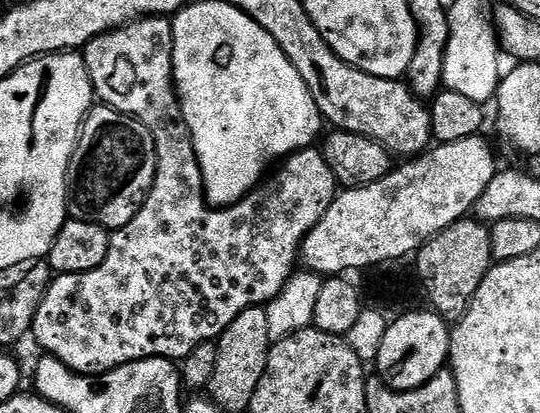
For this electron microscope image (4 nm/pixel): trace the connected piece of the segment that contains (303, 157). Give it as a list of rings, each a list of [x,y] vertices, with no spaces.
[[[142,17],[134,22],[126,23],[123,27],[118,27],[115,31],[107,31],[104,35],[96,35],[90,43],[86,43],[83,48],[83,58],[89,76],[93,82],[93,90],[96,98],[104,106],[113,107],[121,111],[124,115],[130,115],[132,119],[137,119],[151,133],[155,141],[157,150],[157,176],[153,182],[153,188],[149,190],[149,195],[145,198],[145,206],[126,227],[120,231],[112,232],[109,240],[109,252],[107,261],[99,265],[99,269],[88,271],[82,275],[57,275],[50,282],[45,295],[41,298],[39,309],[33,318],[31,328],[32,338],[37,338],[37,343],[42,347],[42,352],[48,353],[52,358],[58,359],[63,365],[67,365],[78,375],[102,375],[104,371],[114,371],[116,367],[122,367],[125,363],[134,363],[136,359],[172,359],[180,361],[184,359],[195,345],[208,343],[221,338],[221,334],[249,307],[259,307],[268,305],[279,292],[285,288],[285,282],[295,273],[295,268],[299,263],[301,245],[309,235],[311,229],[327,213],[327,209],[339,194],[339,184],[333,175],[332,169],[327,165],[324,154],[317,149],[306,149],[296,151],[284,160],[281,172],[272,179],[266,178],[264,182],[253,188],[245,198],[232,207],[212,206],[206,196],[205,186],[201,180],[201,170],[199,161],[195,153],[195,145],[191,133],[185,124],[185,118],[181,112],[181,102],[177,100],[177,92],[173,85],[173,25],[165,17]]]

